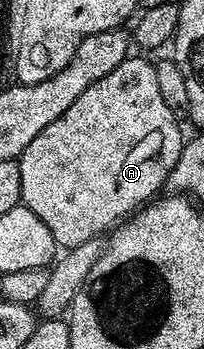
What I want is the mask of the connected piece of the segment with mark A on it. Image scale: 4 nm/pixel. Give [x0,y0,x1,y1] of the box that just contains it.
[18,58,184,249]

